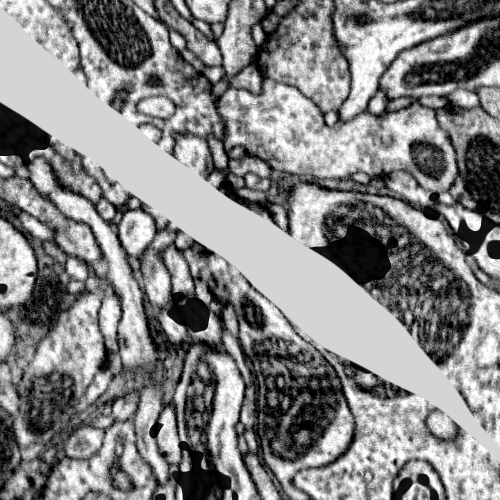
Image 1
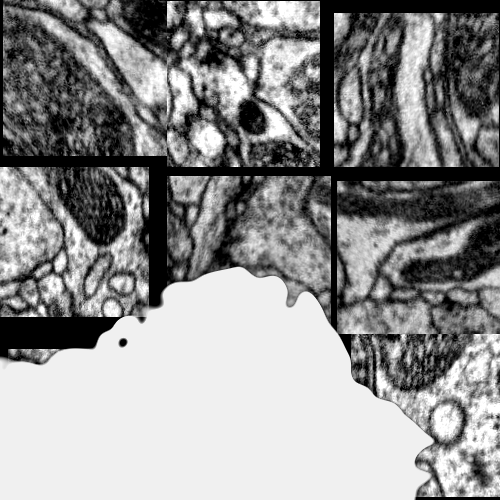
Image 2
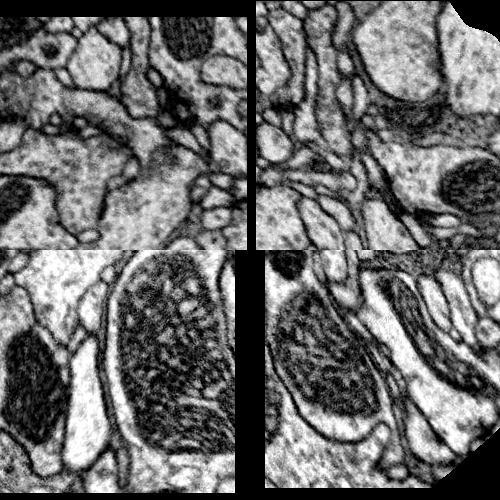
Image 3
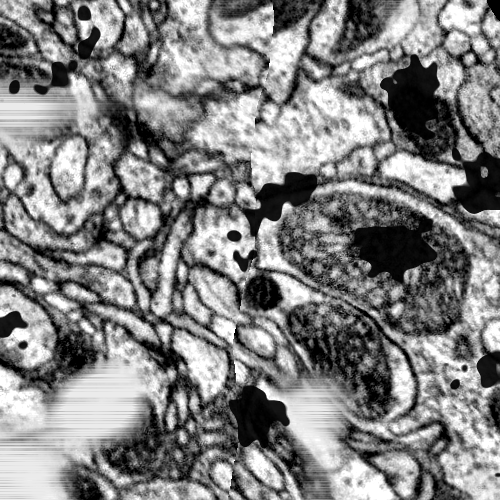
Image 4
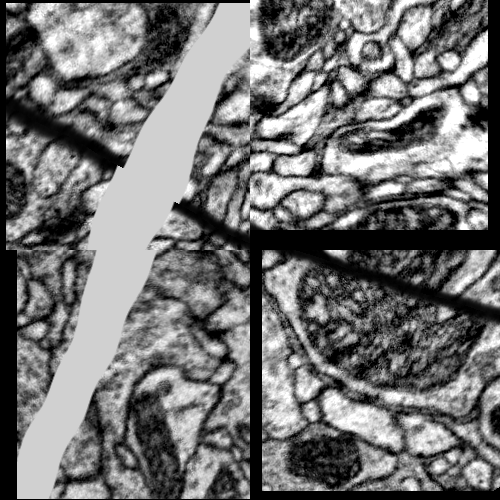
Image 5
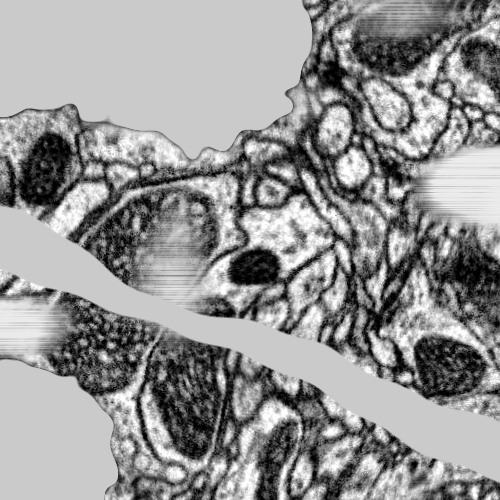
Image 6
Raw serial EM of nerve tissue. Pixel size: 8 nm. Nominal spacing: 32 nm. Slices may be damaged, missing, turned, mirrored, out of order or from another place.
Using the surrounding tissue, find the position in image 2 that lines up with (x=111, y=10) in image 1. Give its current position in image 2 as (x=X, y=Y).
(x=91, y=184)

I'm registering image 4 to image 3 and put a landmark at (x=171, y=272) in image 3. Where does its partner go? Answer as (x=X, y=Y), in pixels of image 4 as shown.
(x=302, y=235)

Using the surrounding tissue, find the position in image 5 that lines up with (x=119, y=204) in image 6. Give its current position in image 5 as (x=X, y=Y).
(x=332, y=372)

